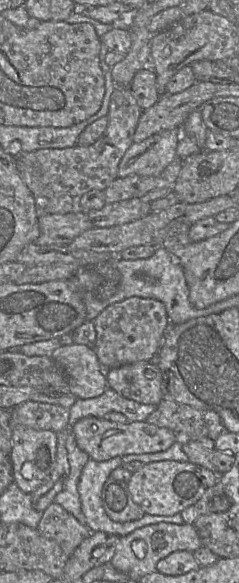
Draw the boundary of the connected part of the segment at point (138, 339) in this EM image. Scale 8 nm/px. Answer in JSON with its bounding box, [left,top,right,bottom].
[93,296,168,370]

